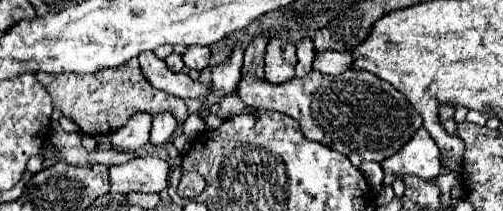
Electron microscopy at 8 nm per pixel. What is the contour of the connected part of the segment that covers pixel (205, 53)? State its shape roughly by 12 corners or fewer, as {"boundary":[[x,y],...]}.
{"boundary":[[187,48],[185,66],[205,70],[211,60],[209,48]]}

